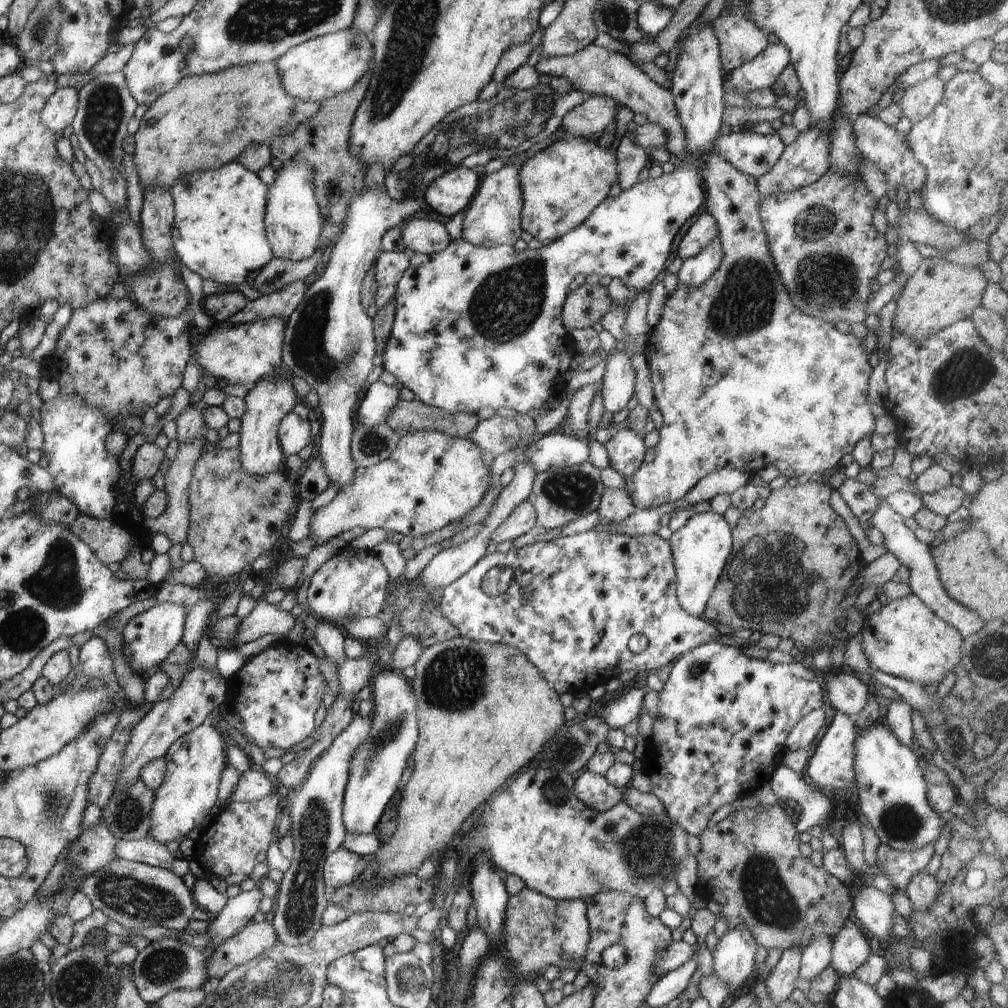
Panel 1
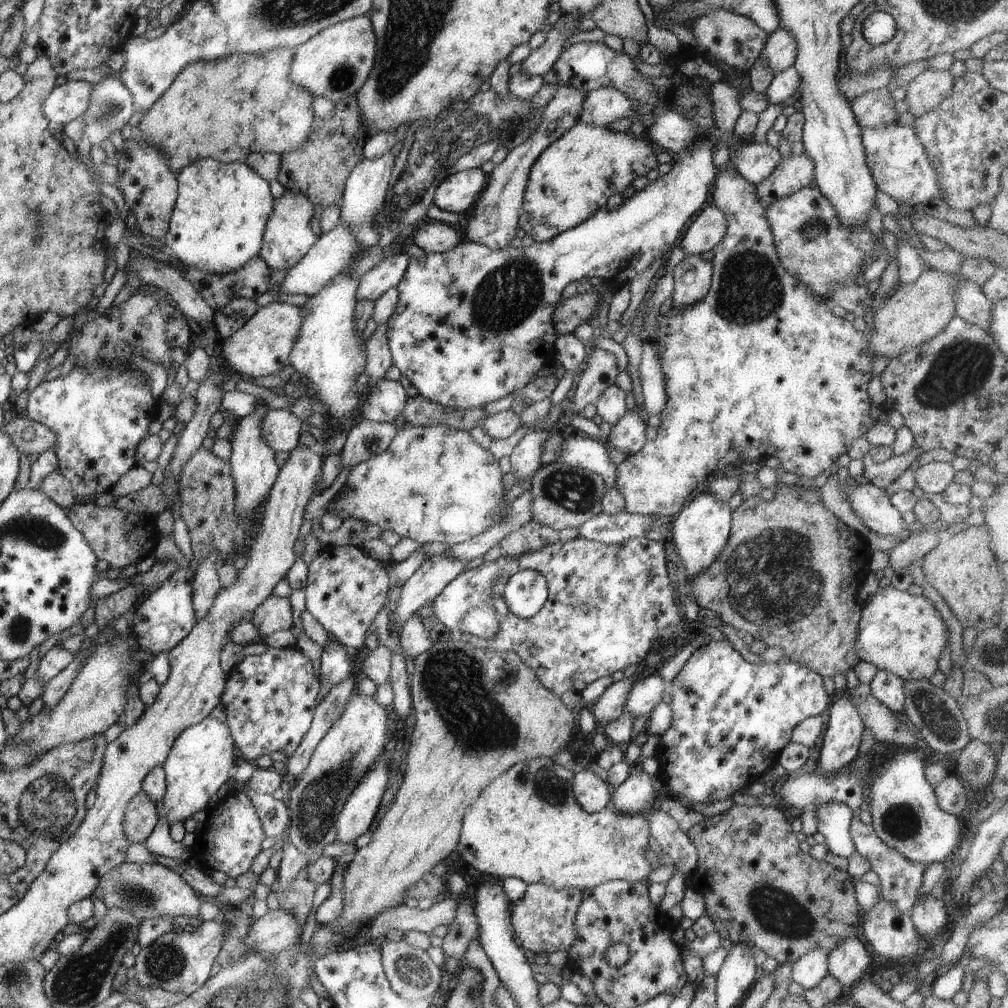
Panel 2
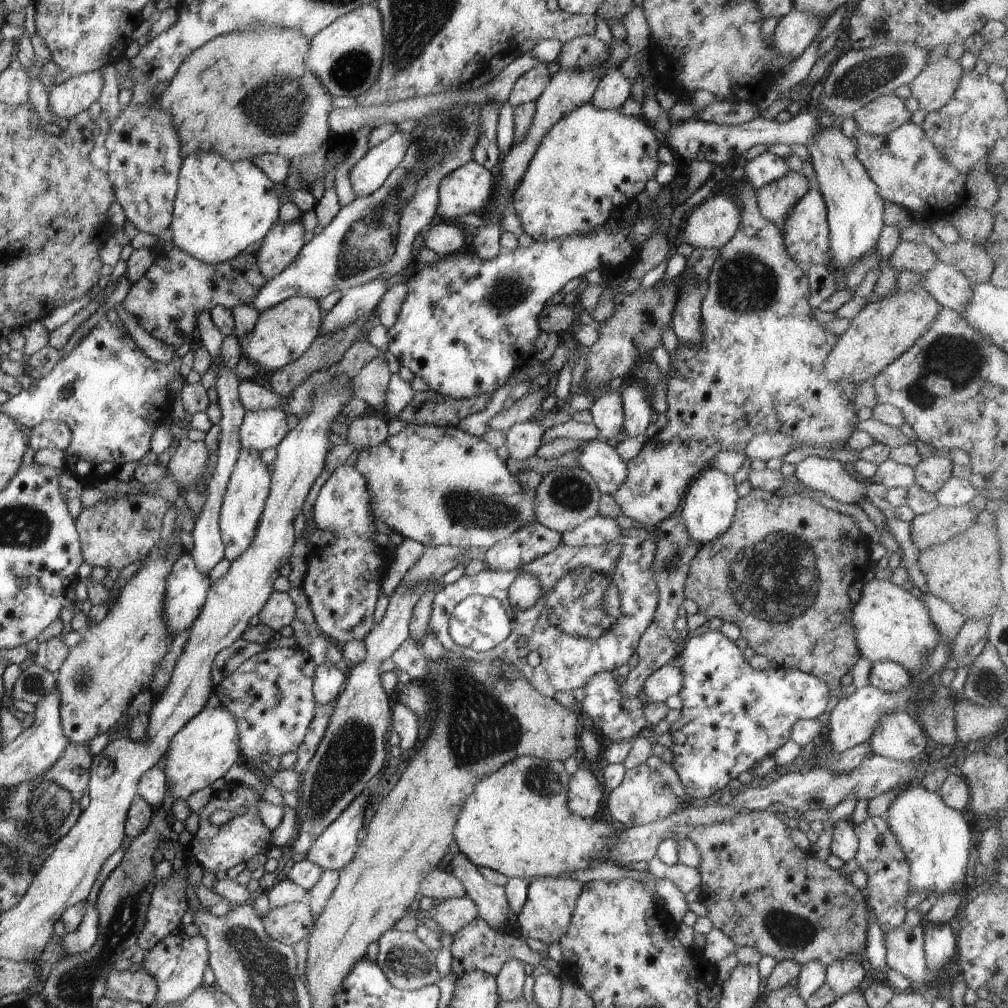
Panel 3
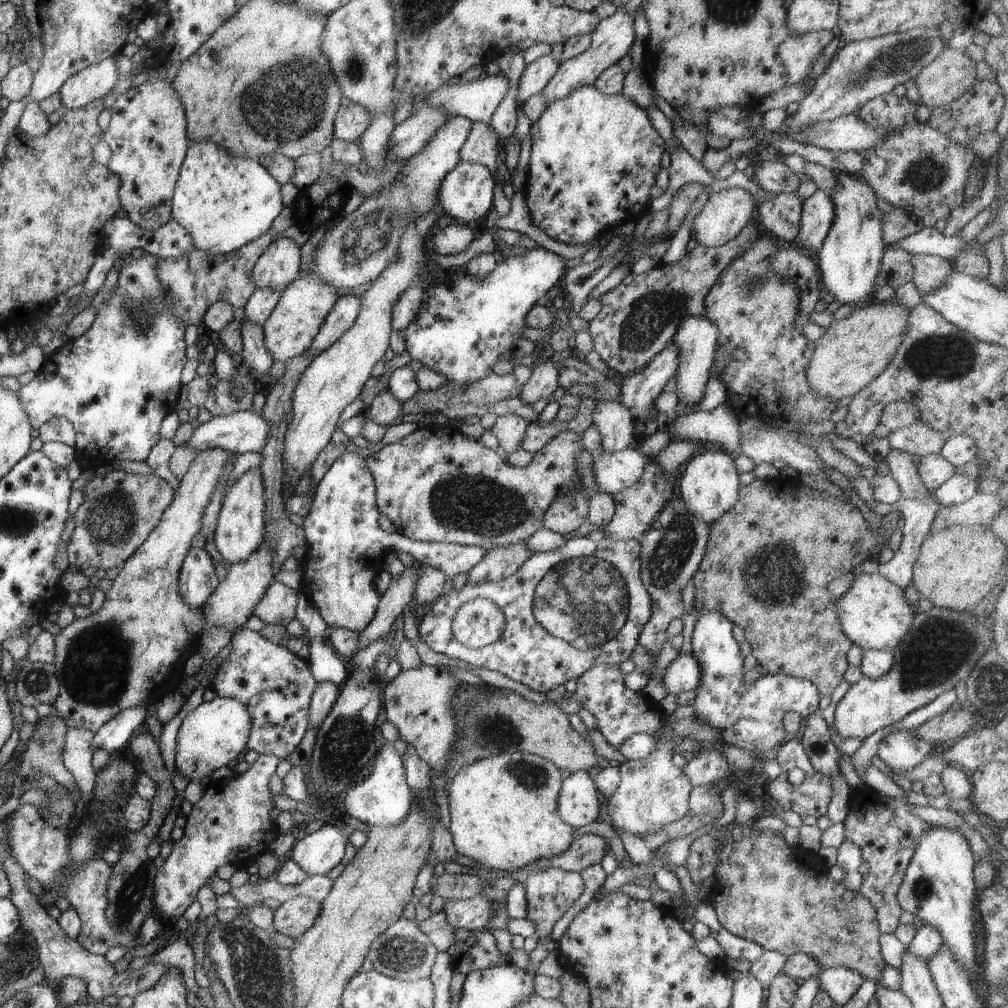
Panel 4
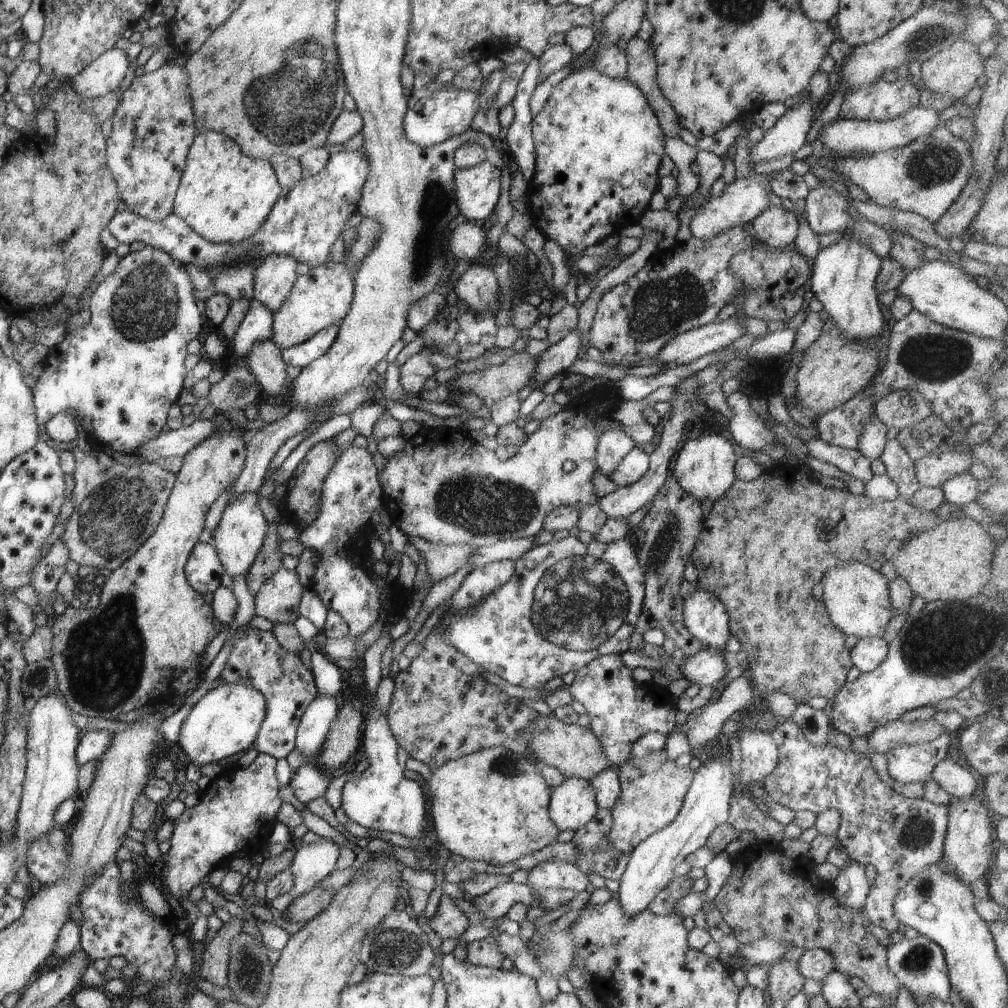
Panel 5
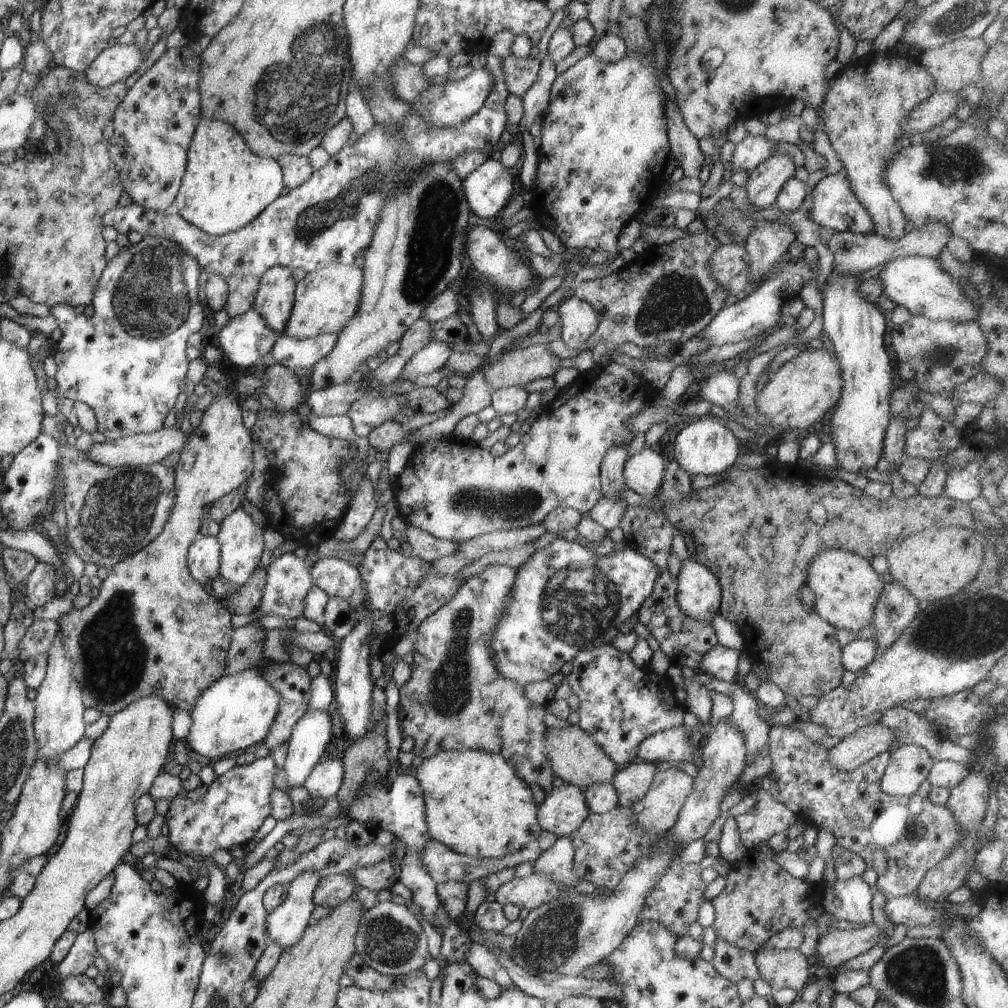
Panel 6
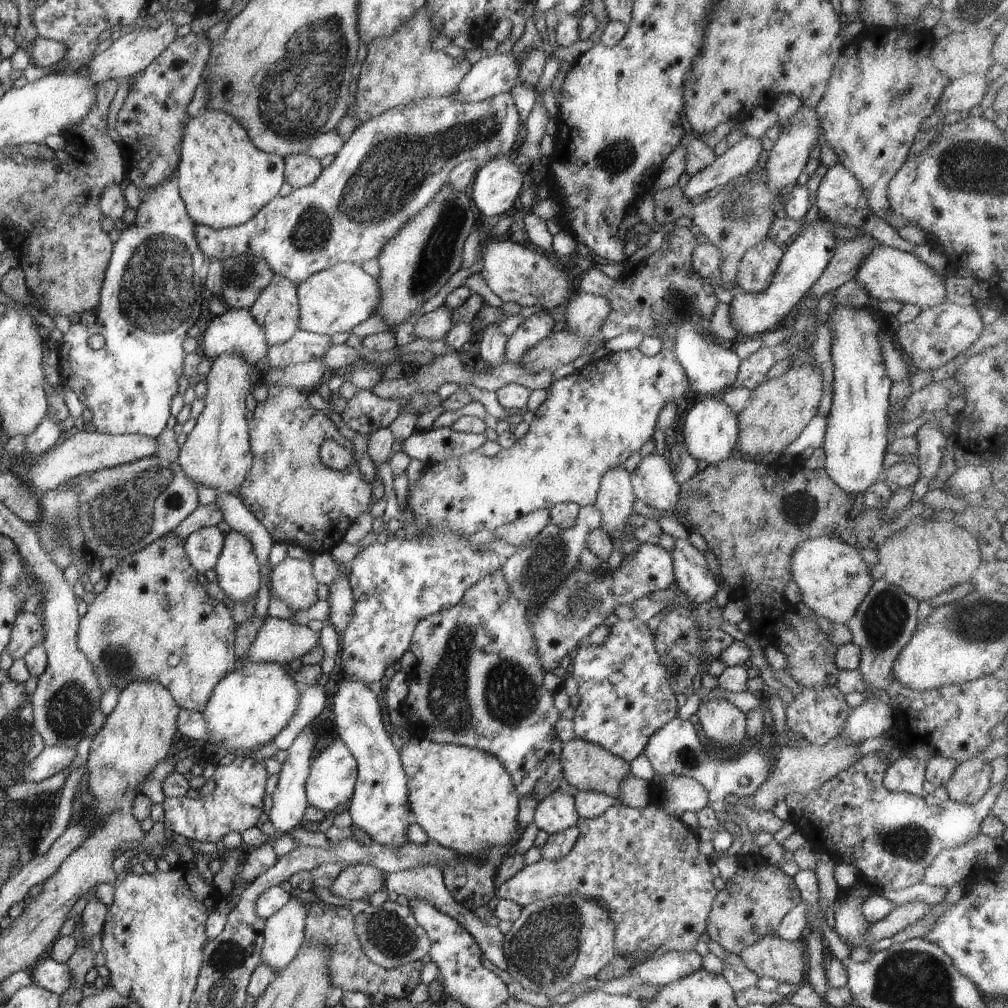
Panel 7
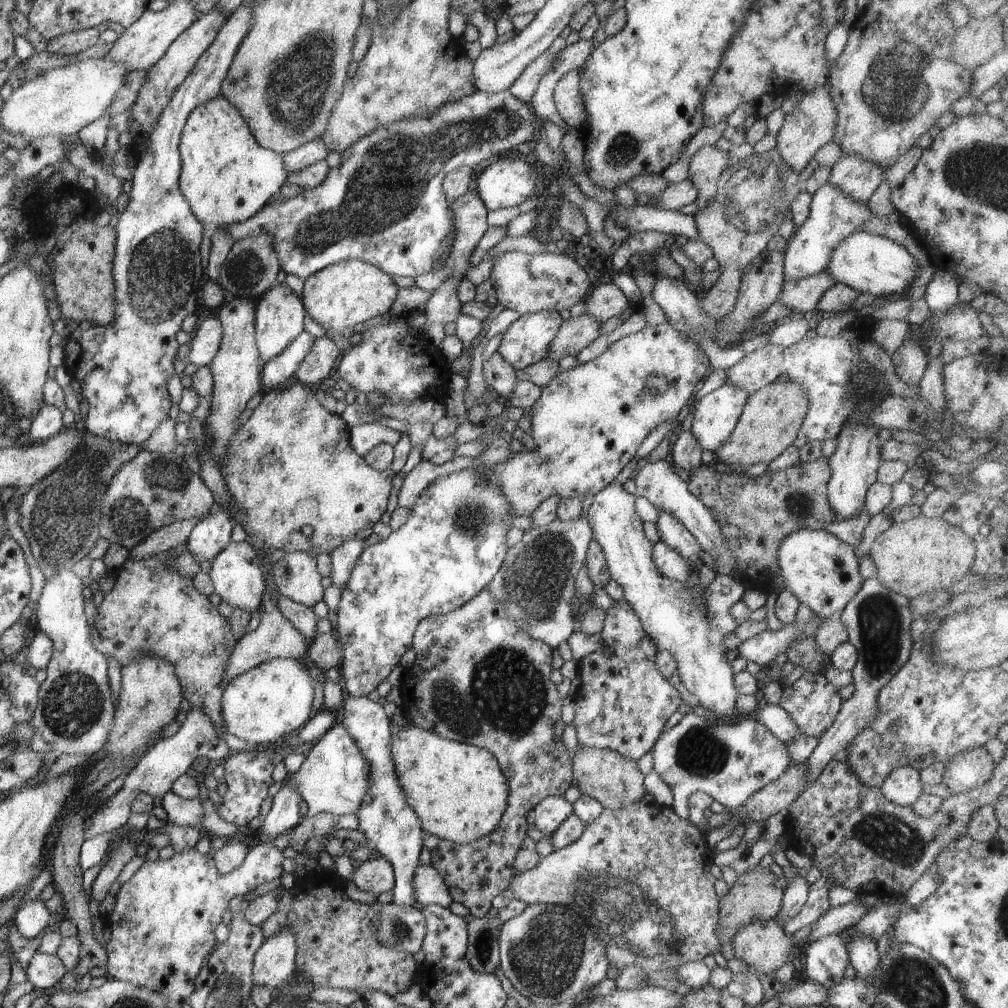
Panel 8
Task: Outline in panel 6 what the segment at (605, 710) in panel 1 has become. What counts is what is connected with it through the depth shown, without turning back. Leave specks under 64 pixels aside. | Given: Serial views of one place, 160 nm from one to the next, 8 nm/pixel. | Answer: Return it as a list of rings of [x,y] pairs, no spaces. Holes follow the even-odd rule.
[[[718,643],[700,659],[697,672],[706,672],[714,679],[734,683],[738,680],[737,664],[741,653],[737,650],[726,648]]]

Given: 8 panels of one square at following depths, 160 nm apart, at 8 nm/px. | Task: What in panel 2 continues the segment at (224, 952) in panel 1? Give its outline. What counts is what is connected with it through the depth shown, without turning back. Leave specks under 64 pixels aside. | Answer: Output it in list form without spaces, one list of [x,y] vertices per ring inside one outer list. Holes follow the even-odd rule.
[[[269,910],[264,916],[254,918],[244,944],[256,953],[273,955],[298,944],[301,937],[301,926],[288,911]]]

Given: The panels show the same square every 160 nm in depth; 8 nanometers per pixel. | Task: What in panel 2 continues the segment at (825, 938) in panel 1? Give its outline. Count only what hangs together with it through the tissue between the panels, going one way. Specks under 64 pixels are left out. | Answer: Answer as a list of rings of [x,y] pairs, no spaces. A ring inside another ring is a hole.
[[[812,949],[792,963],[791,980],[803,986],[805,990],[817,985],[829,974],[829,952],[824,949]]]

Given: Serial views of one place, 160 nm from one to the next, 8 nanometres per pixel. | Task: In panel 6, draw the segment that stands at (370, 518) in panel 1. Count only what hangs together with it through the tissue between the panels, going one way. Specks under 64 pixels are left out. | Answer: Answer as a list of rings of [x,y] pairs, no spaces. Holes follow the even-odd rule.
[[[611,362],[610,365],[604,365],[598,363],[591,369],[584,372],[579,372],[578,376],[574,379],[574,382],[561,390],[556,398],[548,404],[547,408],[544,408],[542,412],[537,416],[537,419],[533,422],[530,430],[523,434],[522,440],[513,447],[508,449],[502,456],[495,457],[489,449],[483,449],[480,445],[475,444],[470,439],[460,440],[454,439],[453,436],[440,437],[439,439],[430,439],[420,442],[415,445],[411,459],[404,467],[403,472],[400,472],[395,484],[392,486],[393,498],[398,502],[398,514],[405,520],[406,524],[416,526],[428,534],[432,534],[434,538],[442,538],[442,540],[450,540],[450,542],[456,542],[456,544],[464,543],[479,537],[484,533],[493,533],[494,531],[509,531],[514,529],[523,529],[532,525],[538,525],[543,522],[547,514],[550,514],[552,510],[558,507],[570,507],[574,510],[578,510],[583,515],[592,510],[592,507],[603,496],[600,480],[600,465],[603,461],[606,451],[616,445],[626,445],[638,434],[632,433],[626,428],[626,421],[628,418],[642,412],[649,406],[650,398],[654,393],[652,386],[645,381],[640,375],[637,375],[633,370],[630,370],[624,365]]]

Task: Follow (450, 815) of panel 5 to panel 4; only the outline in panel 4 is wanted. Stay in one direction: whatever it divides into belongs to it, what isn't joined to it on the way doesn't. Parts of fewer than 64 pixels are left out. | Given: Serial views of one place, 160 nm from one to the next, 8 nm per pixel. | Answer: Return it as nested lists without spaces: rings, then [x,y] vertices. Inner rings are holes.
[[[500,753],[474,761],[446,785],[450,811],[449,831],[457,851],[472,858],[478,866],[509,873],[524,869],[540,859],[561,855],[572,844],[575,830],[561,819],[557,809],[562,781],[559,768],[538,755]]]

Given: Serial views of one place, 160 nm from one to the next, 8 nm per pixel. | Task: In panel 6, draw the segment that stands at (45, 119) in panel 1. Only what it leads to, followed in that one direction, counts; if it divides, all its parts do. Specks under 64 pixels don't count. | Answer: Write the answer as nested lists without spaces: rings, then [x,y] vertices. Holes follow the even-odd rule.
[[[117,43],[104,50],[83,73],[92,86],[106,88],[118,81],[125,81],[143,61],[142,50],[135,43]]]

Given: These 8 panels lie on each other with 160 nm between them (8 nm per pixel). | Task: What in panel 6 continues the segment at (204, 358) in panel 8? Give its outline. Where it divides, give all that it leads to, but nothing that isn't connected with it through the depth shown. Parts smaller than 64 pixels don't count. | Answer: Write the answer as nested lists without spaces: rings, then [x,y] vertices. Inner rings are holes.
[[[252,308],[229,319],[224,328],[215,330],[212,341],[232,364],[254,368],[256,360],[271,351],[278,337],[264,317]]]

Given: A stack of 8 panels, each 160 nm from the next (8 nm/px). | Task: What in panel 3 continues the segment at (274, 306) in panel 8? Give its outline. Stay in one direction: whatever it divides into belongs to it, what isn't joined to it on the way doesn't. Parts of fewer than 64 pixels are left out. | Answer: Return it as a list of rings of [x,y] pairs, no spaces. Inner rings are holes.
[[[302,218],[294,222],[276,221],[268,234],[261,240],[257,252],[257,265],[266,280],[278,276],[306,244],[304,240],[306,229]]]

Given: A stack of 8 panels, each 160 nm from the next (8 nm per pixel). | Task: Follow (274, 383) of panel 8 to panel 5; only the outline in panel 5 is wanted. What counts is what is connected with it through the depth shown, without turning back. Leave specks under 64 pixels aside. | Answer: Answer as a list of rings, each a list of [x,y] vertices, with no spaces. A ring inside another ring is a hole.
[[[332,324],[332,326],[324,328],[324,330],[320,330],[318,334],[306,340],[306,342],[280,350],[282,360],[288,366],[305,368],[314,360],[328,353],[328,350],[336,341],[338,330],[339,324]]]

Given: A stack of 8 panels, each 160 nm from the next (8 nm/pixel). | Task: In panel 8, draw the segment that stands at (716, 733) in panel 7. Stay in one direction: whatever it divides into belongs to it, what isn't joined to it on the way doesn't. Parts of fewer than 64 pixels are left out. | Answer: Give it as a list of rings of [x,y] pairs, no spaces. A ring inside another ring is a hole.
[[[616,481],[600,490],[586,514],[593,539],[600,544],[611,578],[622,587],[644,632],[659,651],[668,650],[674,656],[684,688],[696,696],[698,705],[704,706],[711,718],[727,719],[736,714],[739,692],[732,664],[726,659],[728,650],[724,648],[724,636],[738,628],[730,609],[742,600],[747,588],[724,574],[717,574],[708,587],[700,580],[691,587],[689,579],[680,581],[662,576],[652,559],[653,544],[646,537],[644,522],[636,512],[635,498]]]

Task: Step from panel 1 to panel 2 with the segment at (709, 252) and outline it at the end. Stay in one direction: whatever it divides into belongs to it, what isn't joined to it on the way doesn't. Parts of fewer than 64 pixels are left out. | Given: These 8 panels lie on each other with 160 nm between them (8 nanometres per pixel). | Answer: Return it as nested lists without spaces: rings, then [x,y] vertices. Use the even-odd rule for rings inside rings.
[[[686,255],[676,265],[673,277],[672,308],[681,309],[699,303],[708,294],[713,279],[713,264],[700,255]]]

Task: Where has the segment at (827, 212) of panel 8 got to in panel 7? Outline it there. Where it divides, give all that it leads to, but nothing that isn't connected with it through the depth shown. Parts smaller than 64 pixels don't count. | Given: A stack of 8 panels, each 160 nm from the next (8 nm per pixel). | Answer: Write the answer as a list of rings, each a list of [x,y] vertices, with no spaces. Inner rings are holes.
[[[822,217],[820,219],[823,221],[822,224],[814,224],[809,230],[802,230],[785,244],[784,256],[780,259],[766,291],[747,293],[740,290],[738,294],[733,295],[729,311],[737,334],[744,338],[746,336],[754,338],[781,327],[786,316],[820,278],[834,254],[837,243],[837,239],[827,228],[828,220]]]

